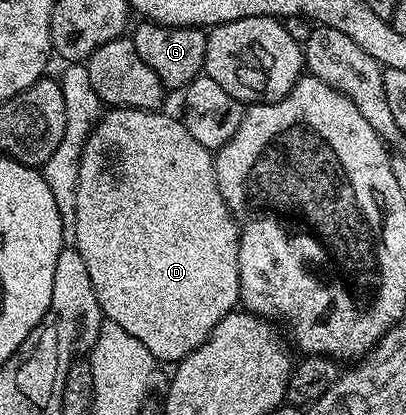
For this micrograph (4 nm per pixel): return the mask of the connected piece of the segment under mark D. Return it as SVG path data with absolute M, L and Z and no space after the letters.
M114 106L106 109L97 119L97 125L93 127L93 131L85 141L79 164L79 188L75 188L75 248L87 264L87 272L91 276L91 284L95 288L95 296L99 300L102 315L108 321L119 324L123 332L135 336L135 340L139 340L139 344L143 344L143 348L147 348L147 352L151 352L154 359L161 361L162 358L165 362L176 364L195 348L199 348L199 344L209 339L215 324L219 324L223 316L234 313L238 305L241 296L239 284L241 232L237 221L233 219L233 213L229 211L219 192L213 167L214 151L199 144L180 117L172 118L165 113Z

